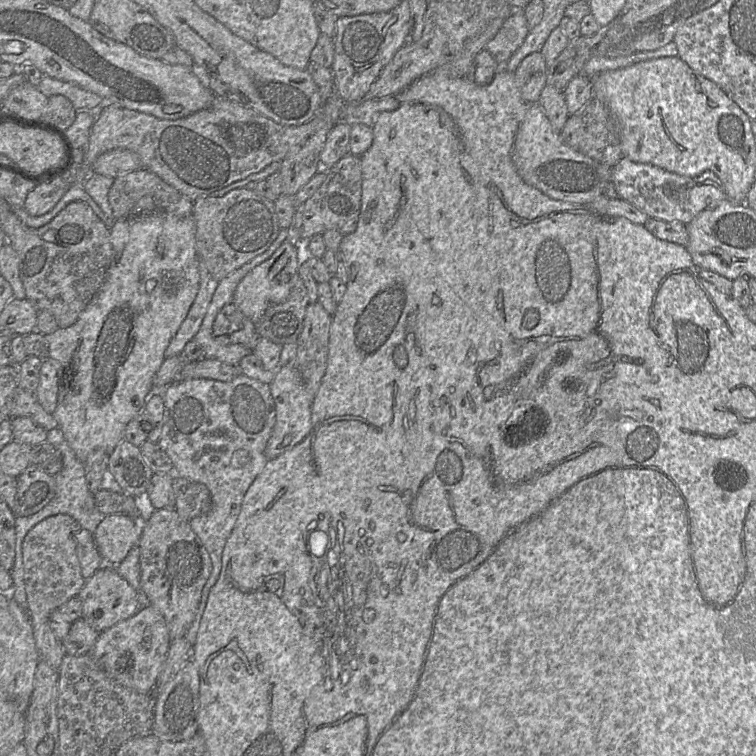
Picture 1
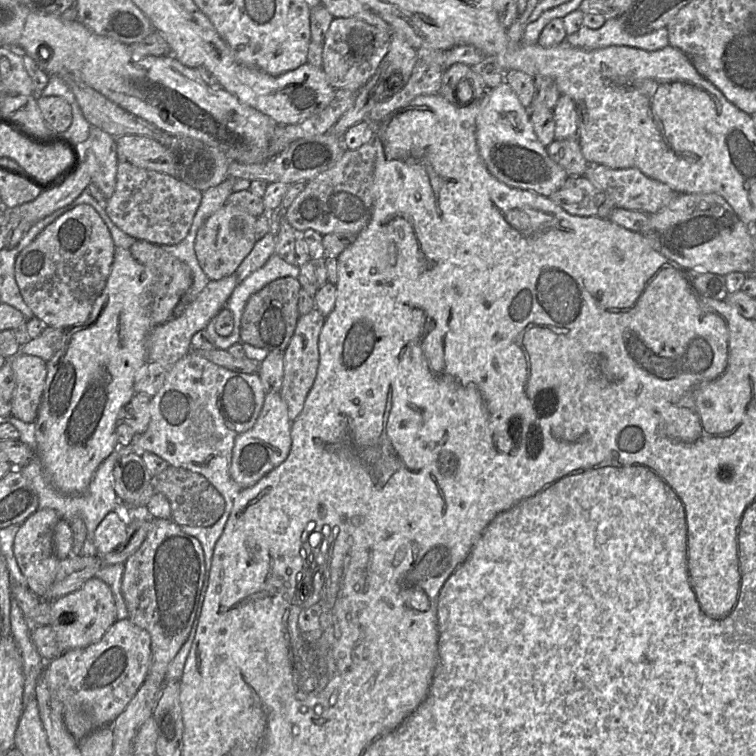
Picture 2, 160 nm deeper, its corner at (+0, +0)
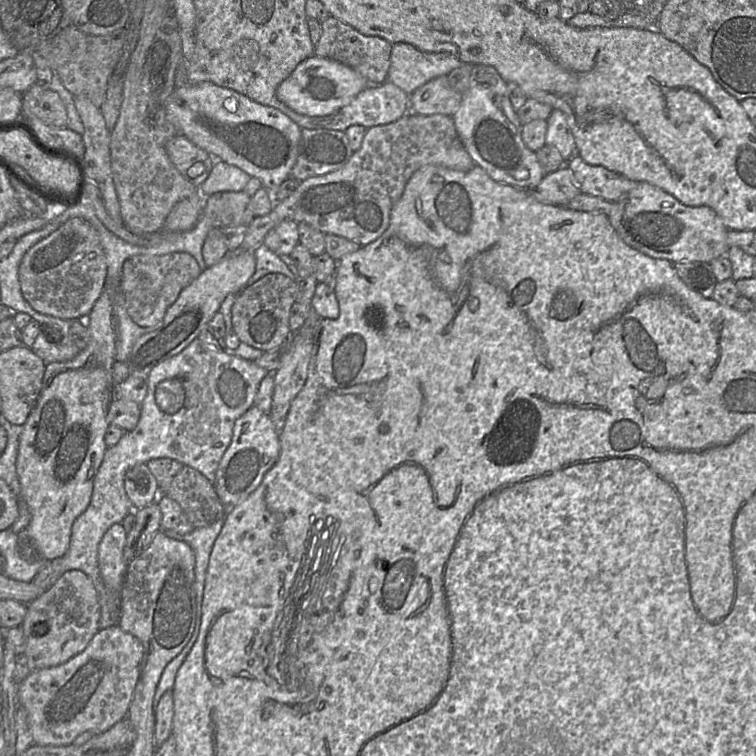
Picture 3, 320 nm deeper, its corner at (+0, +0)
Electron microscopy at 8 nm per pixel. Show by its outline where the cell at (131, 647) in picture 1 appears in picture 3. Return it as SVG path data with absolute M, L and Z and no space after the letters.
M114 625L99 629L86 648L67 662L31 671L18 685L17 700L26 711L33 743L67 746L84 732L102 733L126 718L143 655L139 639Z

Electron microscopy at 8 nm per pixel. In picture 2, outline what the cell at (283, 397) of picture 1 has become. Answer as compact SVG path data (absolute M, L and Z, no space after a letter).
M280 392L266 393L262 409L254 426L239 434L234 442L230 475L242 489L256 484L264 475L287 458L292 443L291 425L288 408Z

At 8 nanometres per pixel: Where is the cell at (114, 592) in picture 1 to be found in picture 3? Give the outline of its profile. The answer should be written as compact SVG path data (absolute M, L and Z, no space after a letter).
M69 570L63 573L55 583L27 604L27 611L21 624L25 649L23 656L30 670L61 665L82 652L99 630L100 601L92 580L82 571Z

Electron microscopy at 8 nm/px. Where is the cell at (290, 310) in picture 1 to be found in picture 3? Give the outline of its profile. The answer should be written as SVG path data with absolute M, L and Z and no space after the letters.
M270 273L250 286L246 286L237 296L231 310L232 330L238 339L264 352L282 345L292 335L289 328L290 310L298 291L298 283L281 273Z

